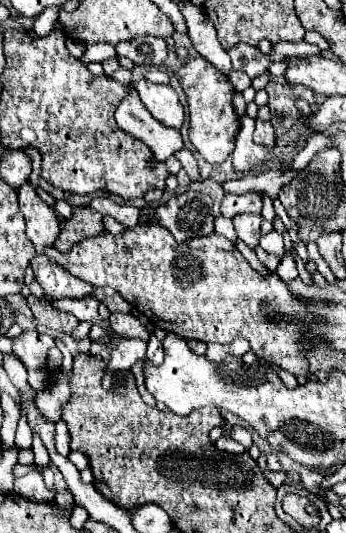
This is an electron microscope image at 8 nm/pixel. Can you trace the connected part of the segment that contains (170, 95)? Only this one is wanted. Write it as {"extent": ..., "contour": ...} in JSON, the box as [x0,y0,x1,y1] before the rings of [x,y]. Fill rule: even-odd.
{"extent":[134,80,184,128],"contour":[[[148,80],[134,82],[146,110],[164,126],[180,128],[184,122],[184,110],[176,92],[166,84],[154,84]]]}

